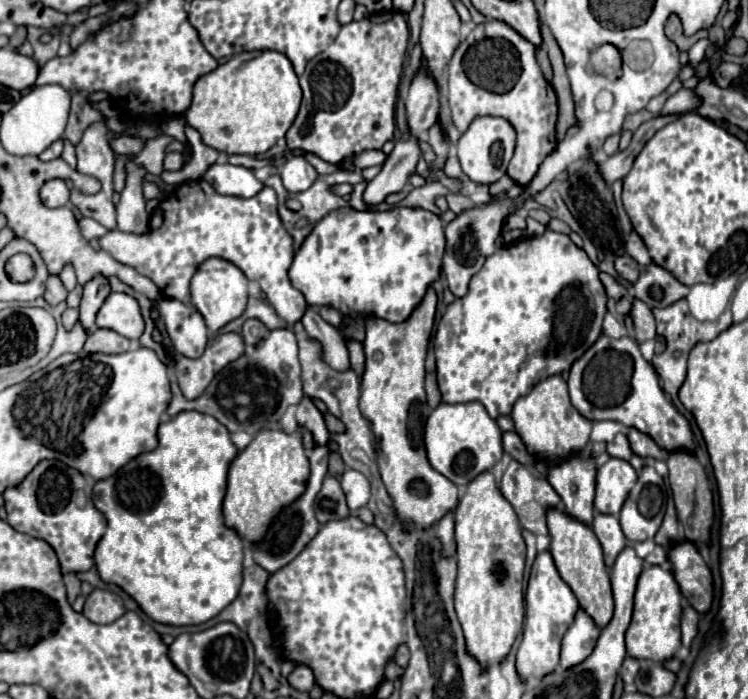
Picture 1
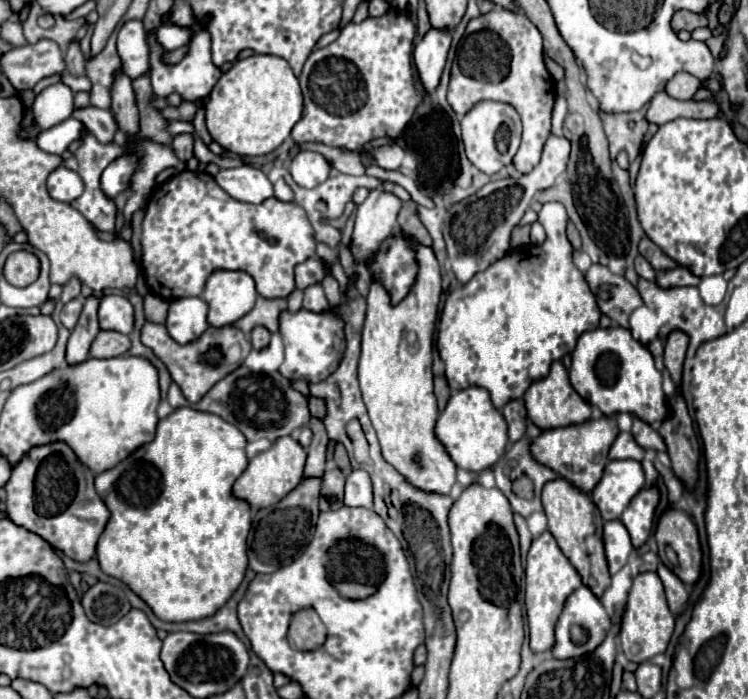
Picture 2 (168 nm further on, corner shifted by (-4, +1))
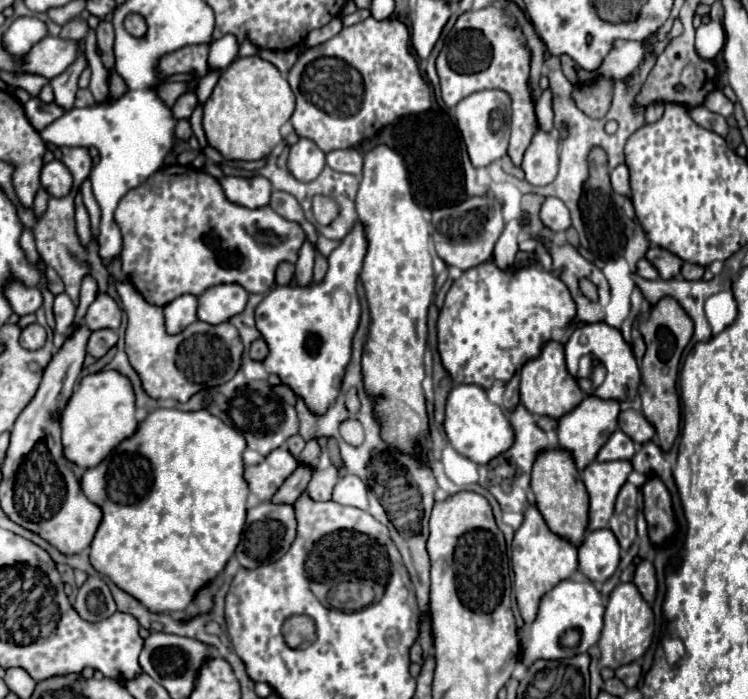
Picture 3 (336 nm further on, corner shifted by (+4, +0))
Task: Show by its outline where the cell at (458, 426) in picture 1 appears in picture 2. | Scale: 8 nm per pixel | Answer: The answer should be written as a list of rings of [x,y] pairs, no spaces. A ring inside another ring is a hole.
[[[467,387],[467,389],[455,391],[445,411],[437,419],[435,433],[439,441],[445,445],[455,465],[469,471],[481,471],[485,467],[495,465],[497,459],[505,453],[507,441],[509,441],[507,421],[495,409],[495,405],[489,399],[489,391],[483,387]]]

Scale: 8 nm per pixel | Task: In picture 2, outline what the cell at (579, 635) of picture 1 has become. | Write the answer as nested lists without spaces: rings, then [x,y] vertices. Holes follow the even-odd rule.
[[[581,585],[579,589],[575,589],[563,605],[563,611],[555,623],[555,643],[551,647],[551,655],[555,659],[571,659],[571,657],[579,657],[585,653],[595,651],[595,647],[599,647],[599,643],[603,643],[603,639],[607,637],[607,633],[611,631],[611,617],[607,615],[603,603],[599,597],[593,595],[593,591],[585,585]],[[573,627],[579,627],[583,631],[583,639],[575,641],[571,639],[571,631]]]

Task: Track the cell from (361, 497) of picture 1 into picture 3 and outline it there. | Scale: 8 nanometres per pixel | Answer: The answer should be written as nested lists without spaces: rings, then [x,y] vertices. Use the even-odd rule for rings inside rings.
[[[345,474],[333,490],[333,500],[337,504],[347,504],[359,510],[367,510],[367,488],[363,480],[359,480],[359,476]]]

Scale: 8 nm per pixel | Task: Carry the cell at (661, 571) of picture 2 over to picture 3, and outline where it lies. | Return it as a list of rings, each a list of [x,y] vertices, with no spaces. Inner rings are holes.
[[[643,560],[637,570],[635,570],[635,578],[633,578],[635,586],[639,588],[641,596],[651,604],[657,598],[657,574],[655,574],[655,566],[651,560]]]

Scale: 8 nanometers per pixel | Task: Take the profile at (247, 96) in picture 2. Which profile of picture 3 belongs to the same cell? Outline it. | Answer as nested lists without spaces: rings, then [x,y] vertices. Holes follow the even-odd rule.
[[[259,56],[237,58],[229,68],[221,72],[217,86],[203,106],[203,130],[207,134],[209,146],[219,150],[225,160],[261,160],[281,142],[281,126],[291,118],[293,110],[295,96],[289,88],[289,82],[271,62]]]

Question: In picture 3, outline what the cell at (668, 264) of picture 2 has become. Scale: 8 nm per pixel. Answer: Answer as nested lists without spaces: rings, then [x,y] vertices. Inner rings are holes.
[[[651,246],[645,254],[645,258],[657,268],[659,276],[669,280],[669,278],[675,278],[679,274],[679,268],[683,264],[683,260],[679,260],[675,254],[663,250],[663,248],[657,248],[657,246]]]

